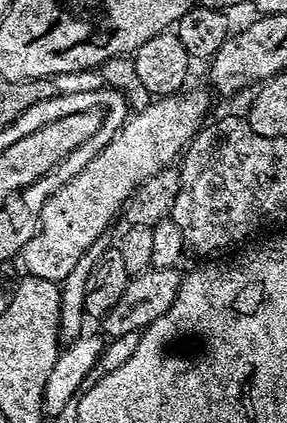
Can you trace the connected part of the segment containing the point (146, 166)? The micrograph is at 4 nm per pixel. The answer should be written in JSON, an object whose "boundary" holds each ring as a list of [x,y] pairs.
{"boundary":[[[190,89],[155,97],[144,109],[131,113],[120,132],[112,136],[96,160],[72,176],[72,180],[68,180],[68,184],[64,184],[64,188],[60,188],[48,204],[44,204],[38,231],[20,253],[26,274],[59,284],[64,281],[68,272],[76,268],[78,257],[87,253],[90,245],[107,233],[110,221],[117,214],[119,217],[123,213],[126,201],[136,187],[144,184],[148,176],[171,165],[185,151],[207,121],[206,109],[210,106],[211,94],[209,89]]]}

